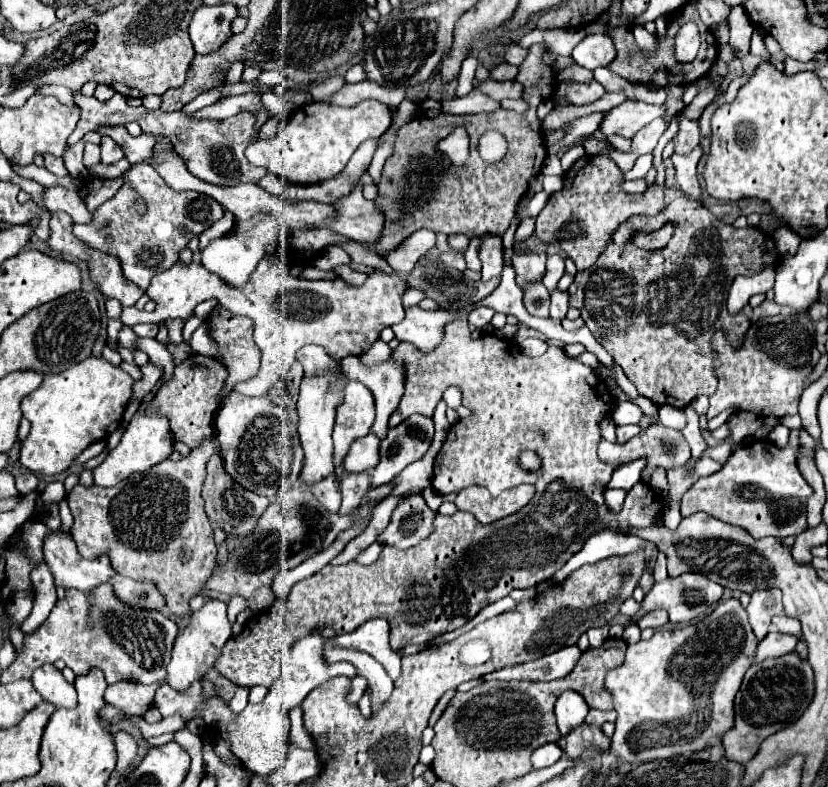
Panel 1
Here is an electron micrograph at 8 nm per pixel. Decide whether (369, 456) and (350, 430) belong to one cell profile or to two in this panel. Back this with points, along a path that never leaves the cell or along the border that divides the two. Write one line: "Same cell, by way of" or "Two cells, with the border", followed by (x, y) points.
Two cells, with the border (344, 471), (343, 459), (345, 458), (345, 455), (349, 452), (352, 443), (357, 439), (366, 437), (369, 431), (371, 430)

